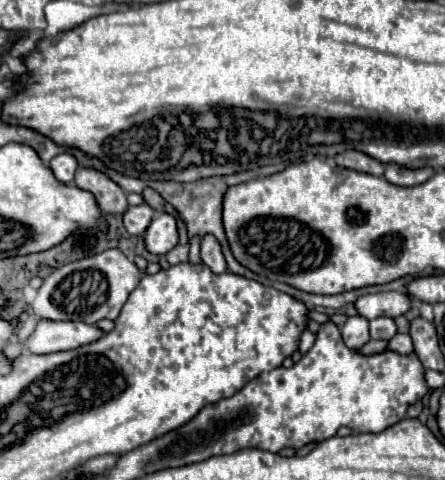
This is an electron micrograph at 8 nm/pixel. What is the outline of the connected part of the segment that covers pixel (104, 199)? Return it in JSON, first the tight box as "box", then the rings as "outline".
{"box":[74,168,128,216],"outline":[[[78,168],[76,170],[76,178],[74,184],[80,190],[90,192],[96,198],[98,208],[104,214],[114,214],[120,216],[124,214],[124,210],[128,208],[126,202],[126,192],[120,190],[118,184],[114,184],[110,178],[106,178],[104,174],[96,172],[96,170],[88,170],[88,168]]]}

